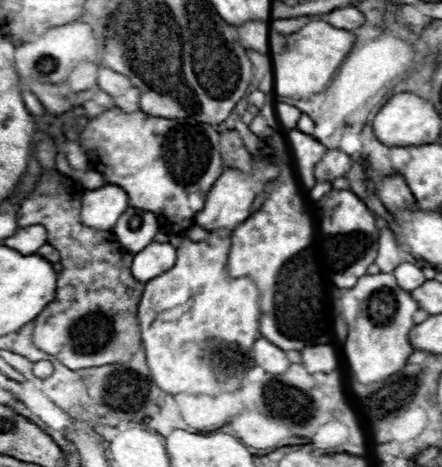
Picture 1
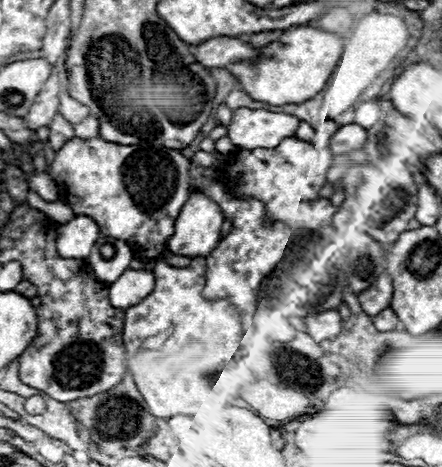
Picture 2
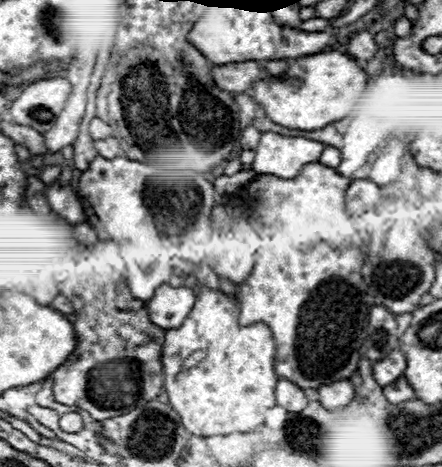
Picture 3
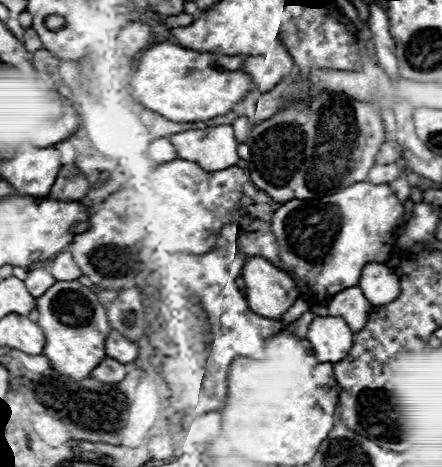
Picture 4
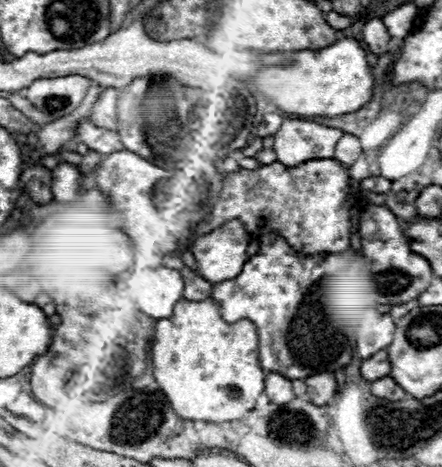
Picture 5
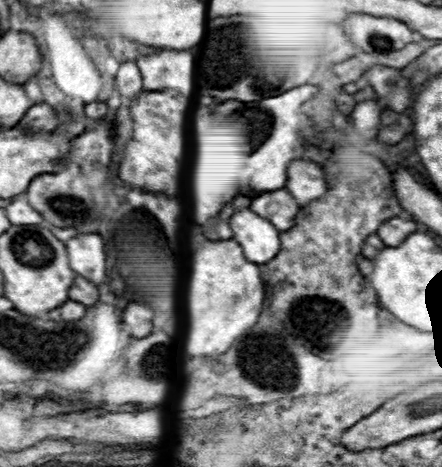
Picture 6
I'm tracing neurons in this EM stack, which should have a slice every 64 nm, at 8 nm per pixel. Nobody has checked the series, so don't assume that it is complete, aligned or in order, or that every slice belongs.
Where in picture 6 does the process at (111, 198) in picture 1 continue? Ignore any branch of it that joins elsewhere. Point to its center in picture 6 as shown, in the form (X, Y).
(304, 179)

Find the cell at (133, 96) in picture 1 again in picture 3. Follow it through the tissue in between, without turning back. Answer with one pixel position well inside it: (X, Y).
(107, 148)

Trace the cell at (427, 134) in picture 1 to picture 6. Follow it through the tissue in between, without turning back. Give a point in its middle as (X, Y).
(14, 55)

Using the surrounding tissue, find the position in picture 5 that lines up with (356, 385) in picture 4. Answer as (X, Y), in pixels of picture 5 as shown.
(131, 339)

